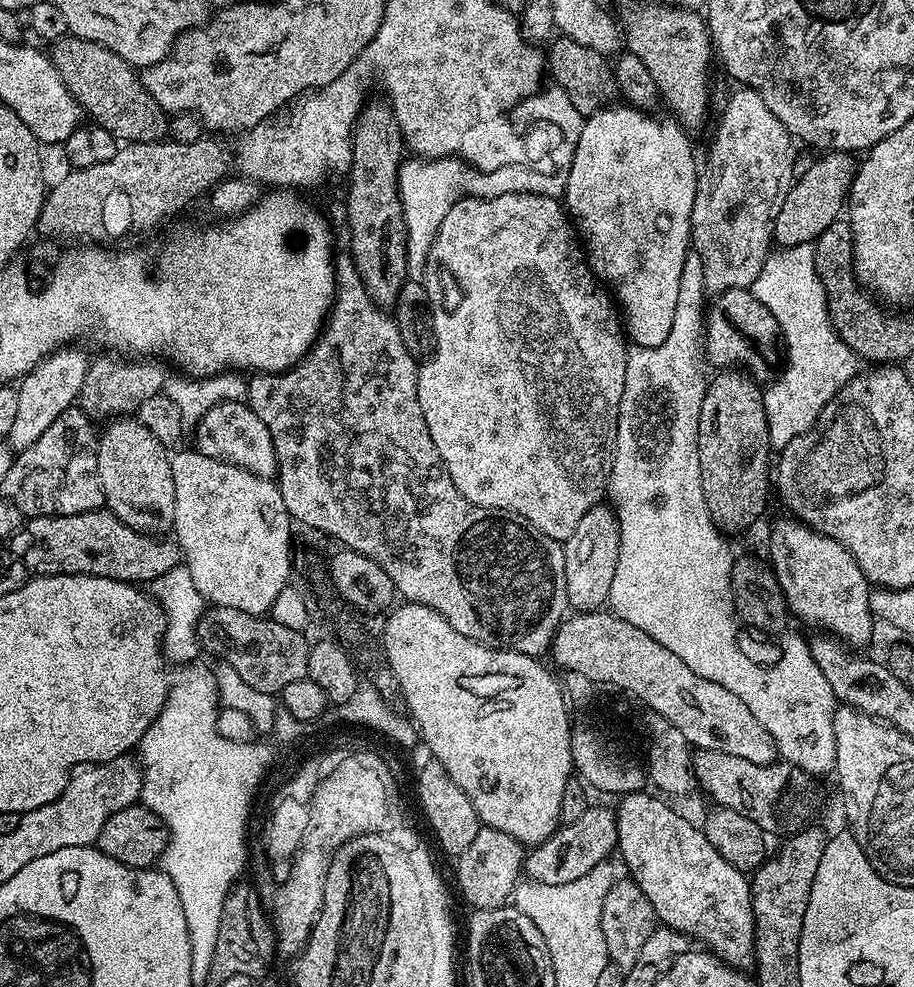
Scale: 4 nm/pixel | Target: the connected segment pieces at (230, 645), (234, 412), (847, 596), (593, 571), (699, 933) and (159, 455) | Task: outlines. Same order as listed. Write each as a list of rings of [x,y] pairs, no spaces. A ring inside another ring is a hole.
[[[209,607],[200,617],[200,647],[216,660],[229,664],[253,690],[275,697],[290,682],[305,679],[308,674],[310,640],[298,629],[282,626],[271,618],[250,616],[233,608]]]
[[[225,400],[223,404],[209,410],[201,420],[195,421],[194,428],[194,448],[202,455],[233,464],[263,480],[272,480],[277,475],[276,451],[270,438],[270,430],[266,430],[266,422],[262,422],[262,418],[258,418],[258,414],[254,414],[254,410],[247,403]]]
[[[790,519],[773,522],[772,533],[768,536],[767,557],[789,613],[853,649],[863,649],[860,647],[872,640],[874,621],[868,579],[841,544],[814,531],[799,519]]]
[[[604,504],[591,508],[578,522],[574,534],[563,543],[563,574],[569,607],[576,612],[601,609],[608,599],[610,583],[617,565],[620,528],[611,507]]]
[[[641,790],[619,797],[617,804],[620,805],[615,805],[616,846],[618,856],[628,867],[627,875],[639,886],[642,894],[646,894],[650,906],[654,906],[657,921],[663,927],[673,928],[695,943],[697,940],[700,943],[697,945],[711,952],[722,964],[729,964],[737,970],[751,969],[756,951],[756,931],[749,877],[724,860],[697,825],[695,828],[690,821],[683,820],[670,805],[663,802],[668,803],[651,791]]]
[[[116,418],[98,436],[98,478],[104,491],[104,504],[126,526],[135,532],[146,532],[159,537],[172,527],[174,518],[174,478],[169,449],[158,442],[144,424],[135,418]]]

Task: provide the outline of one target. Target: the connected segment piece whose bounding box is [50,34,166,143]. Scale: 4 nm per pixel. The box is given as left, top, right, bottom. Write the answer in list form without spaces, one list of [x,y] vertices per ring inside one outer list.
[[[68,34],[63,39],[57,40],[51,45],[50,59],[66,90],[70,90],[73,98],[79,102],[81,109],[93,116],[99,127],[105,128],[117,142],[146,143],[159,141],[166,132],[166,116],[160,111],[160,107],[154,102],[154,98],[144,89],[143,81],[138,75],[137,69],[124,61],[118,54],[114,54],[109,48],[103,48],[101,44],[95,44],[89,40],[83,40],[77,36]]]

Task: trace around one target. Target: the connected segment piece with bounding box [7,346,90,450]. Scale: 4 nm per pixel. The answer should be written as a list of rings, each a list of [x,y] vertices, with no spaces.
[[[65,346],[51,352],[42,363],[36,364],[34,370],[30,370],[28,375],[19,381],[16,388],[18,411],[7,439],[13,449],[29,448],[34,442],[38,442],[38,438],[42,438],[42,433],[52,425],[54,418],[58,418],[58,414],[77,403],[89,363],[90,356],[86,353],[79,352],[76,346]]]

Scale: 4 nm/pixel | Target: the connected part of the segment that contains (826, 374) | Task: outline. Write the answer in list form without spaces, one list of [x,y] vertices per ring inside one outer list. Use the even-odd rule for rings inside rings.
[[[811,244],[794,246],[793,248],[780,248],[769,255],[768,261],[759,271],[758,278],[750,289],[757,300],[764,305],[770,314],[774,314],[774,322],[778,322],[784,352],[788,361],[784,364],[784,373],[773,382],[769,388],[762,392],[762,402],[768,423],[768,443],[773,449],[779,450],[794,438],[798,438],[809,428],[816,426],[816,419],[822,414],[824,407],[830,403],[853,378],[858,375],[858,358],[850,348],[838,338],[834,326],[830,322],[828,313],[828,299],[826,290],[818,278],[818,270],[814,266],[814,247]]]

